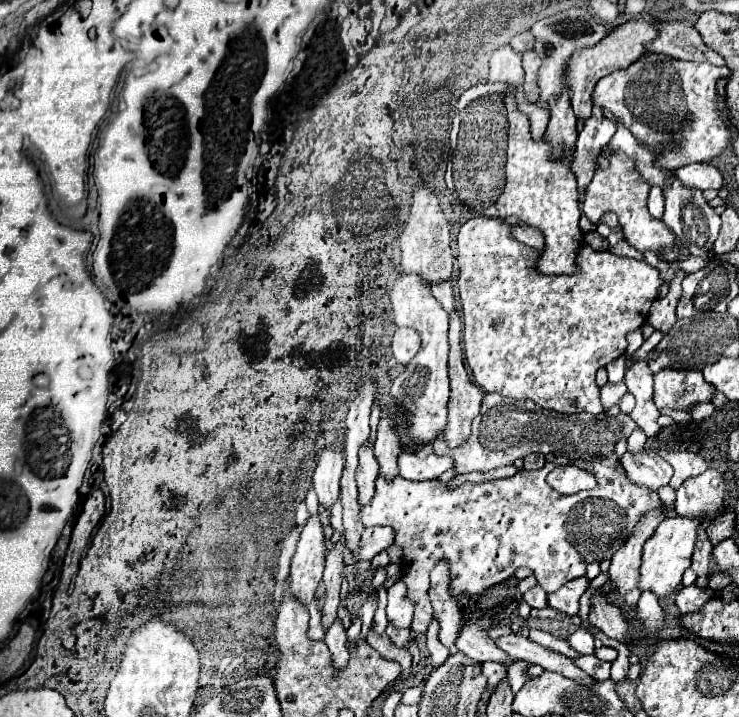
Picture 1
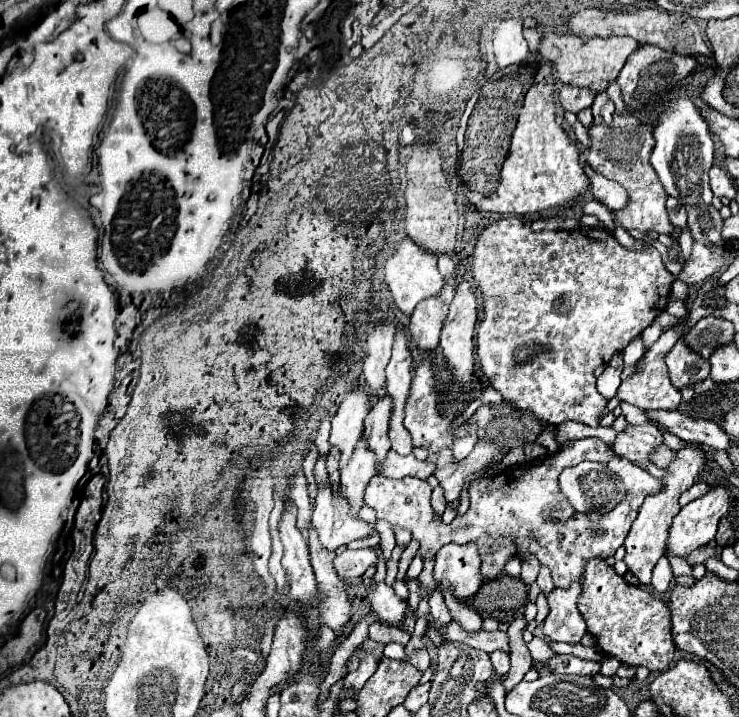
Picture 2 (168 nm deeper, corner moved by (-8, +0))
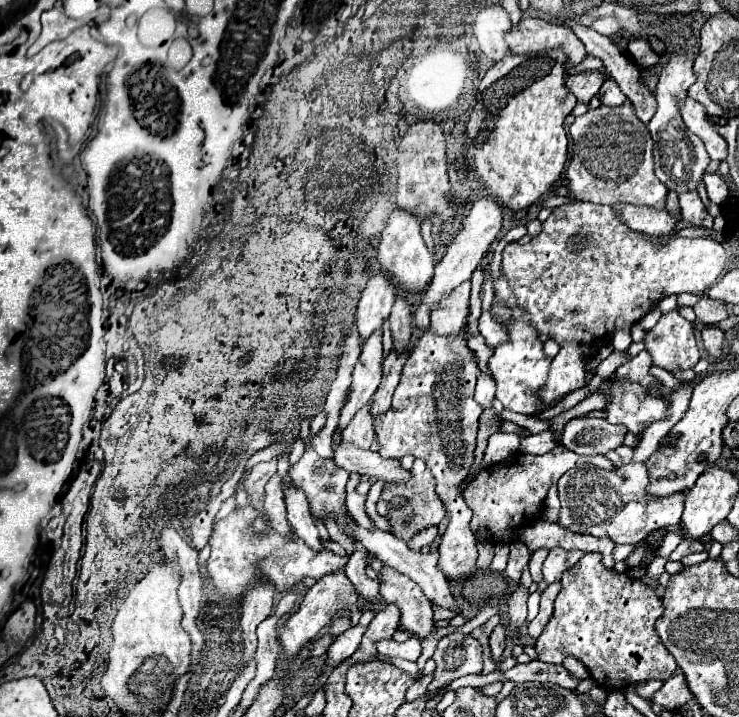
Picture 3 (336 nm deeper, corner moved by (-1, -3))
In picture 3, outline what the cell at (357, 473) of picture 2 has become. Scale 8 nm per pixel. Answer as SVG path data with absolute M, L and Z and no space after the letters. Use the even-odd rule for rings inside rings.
M370 403L362 407L350 425L342 431L342 443L352 443L358 445L360 449L370 449L374 441L374 429L372 429L372 419L370 419Z

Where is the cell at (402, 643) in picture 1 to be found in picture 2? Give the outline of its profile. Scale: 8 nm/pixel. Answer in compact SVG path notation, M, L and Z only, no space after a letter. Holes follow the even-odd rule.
M369 580L367 584L367 600L377 614L379 622L389 624L389 626L399 626L399 622L405 616L405 602L393 592L391 586L385 582L373 582Z

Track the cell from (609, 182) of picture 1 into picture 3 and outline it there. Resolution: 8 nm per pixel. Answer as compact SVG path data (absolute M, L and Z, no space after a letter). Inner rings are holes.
M624 103L620 107L598 107L576 117L570 125L574 139L572 161L566 171L570 195L590 203L630 201L634 205L648 205L662 209L666 205L666 185L654 175L652 137L642 121L638 121L634 107Z

